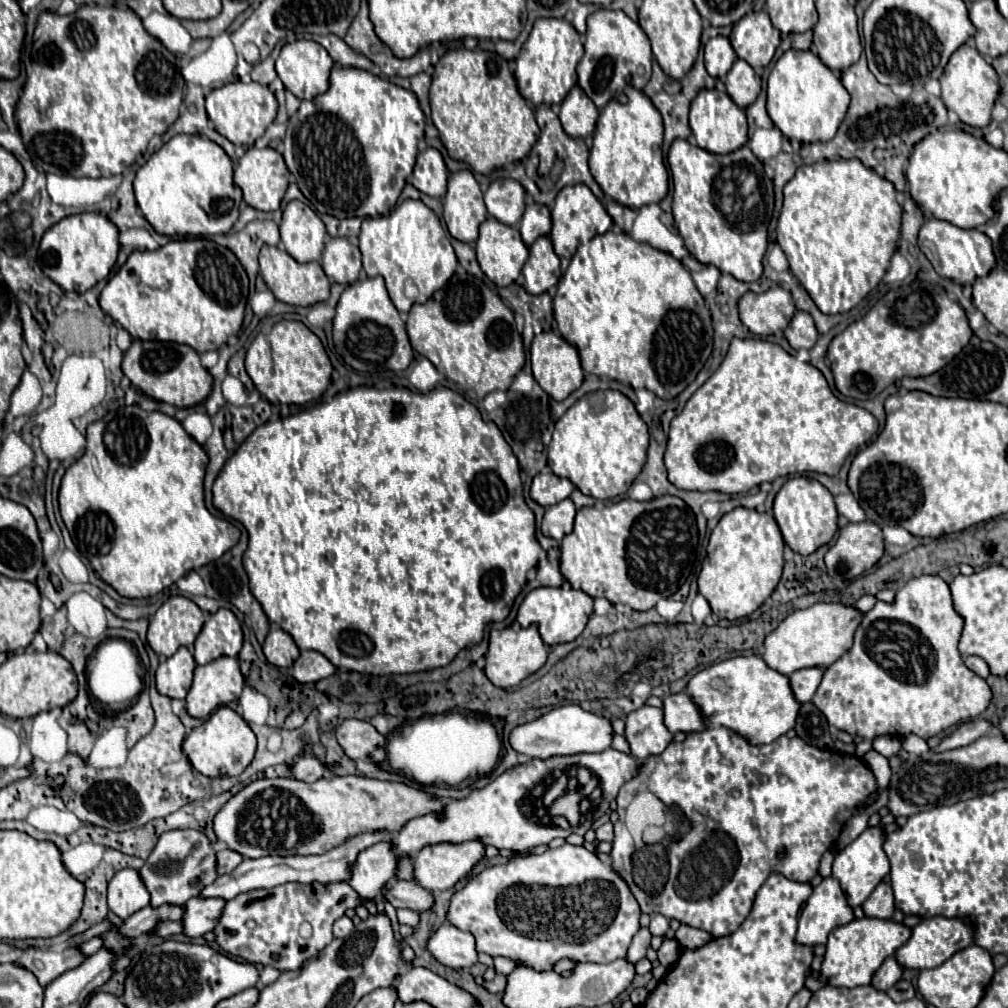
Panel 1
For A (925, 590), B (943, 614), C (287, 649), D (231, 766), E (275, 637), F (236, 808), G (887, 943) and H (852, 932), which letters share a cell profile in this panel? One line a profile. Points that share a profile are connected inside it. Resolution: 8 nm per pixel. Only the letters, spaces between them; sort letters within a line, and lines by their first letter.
A B
C E
D
F
G H

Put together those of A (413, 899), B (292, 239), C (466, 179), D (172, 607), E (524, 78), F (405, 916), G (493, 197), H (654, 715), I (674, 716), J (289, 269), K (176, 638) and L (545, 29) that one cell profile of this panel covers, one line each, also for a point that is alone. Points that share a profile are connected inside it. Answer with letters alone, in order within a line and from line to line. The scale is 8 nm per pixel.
A
B
C
D K
E L
F
G
H
I
J

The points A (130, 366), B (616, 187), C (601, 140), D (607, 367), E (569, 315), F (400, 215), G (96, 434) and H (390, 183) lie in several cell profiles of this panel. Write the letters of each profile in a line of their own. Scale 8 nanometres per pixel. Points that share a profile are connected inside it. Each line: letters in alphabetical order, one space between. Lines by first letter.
A
B C
D E
F
G
H

